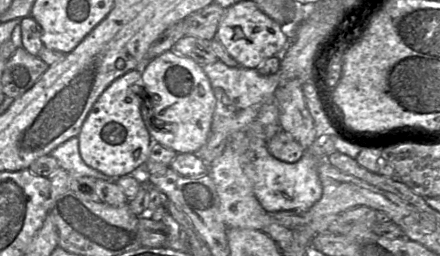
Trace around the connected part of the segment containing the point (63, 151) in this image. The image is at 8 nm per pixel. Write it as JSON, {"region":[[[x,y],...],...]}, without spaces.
{"region":[[[73,137],[55,148],[50,155],[55,157],[59,166],[65,169],[68,174],[89,176],[95,179],[117,182],[117,178],[110,177],[102,172],[88,166],[81,158],[79,151],[79,138]]]}

